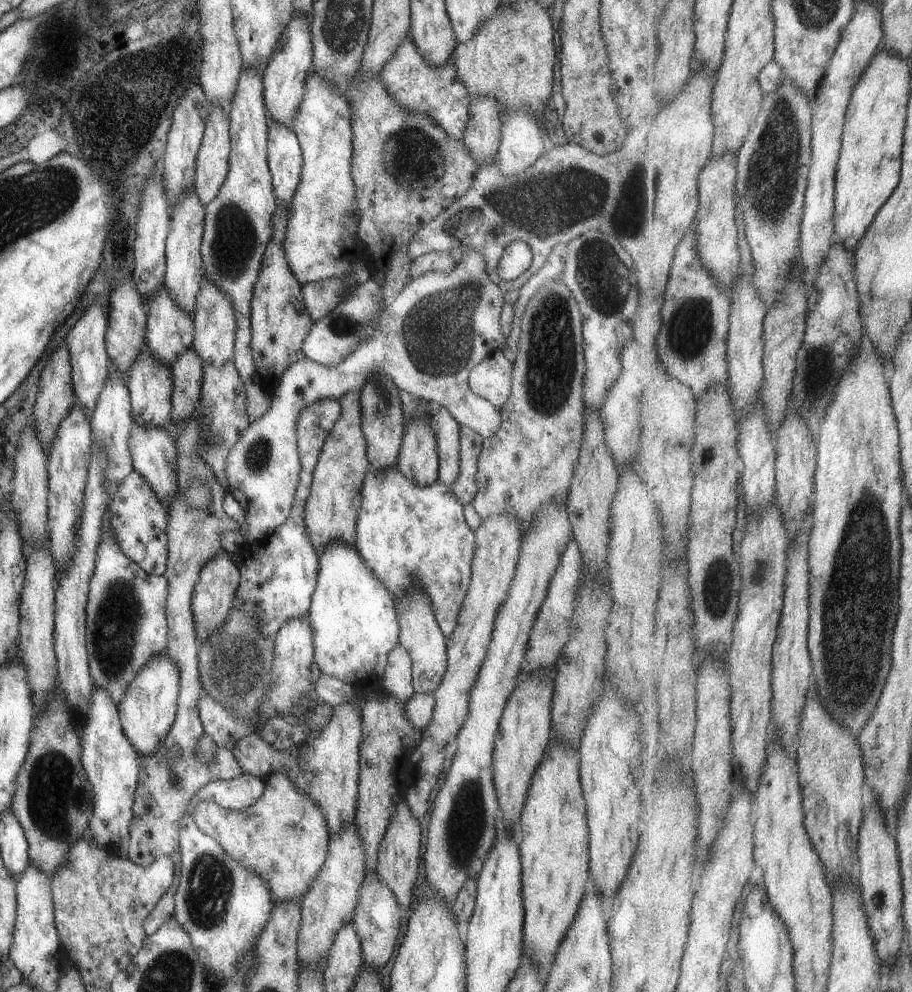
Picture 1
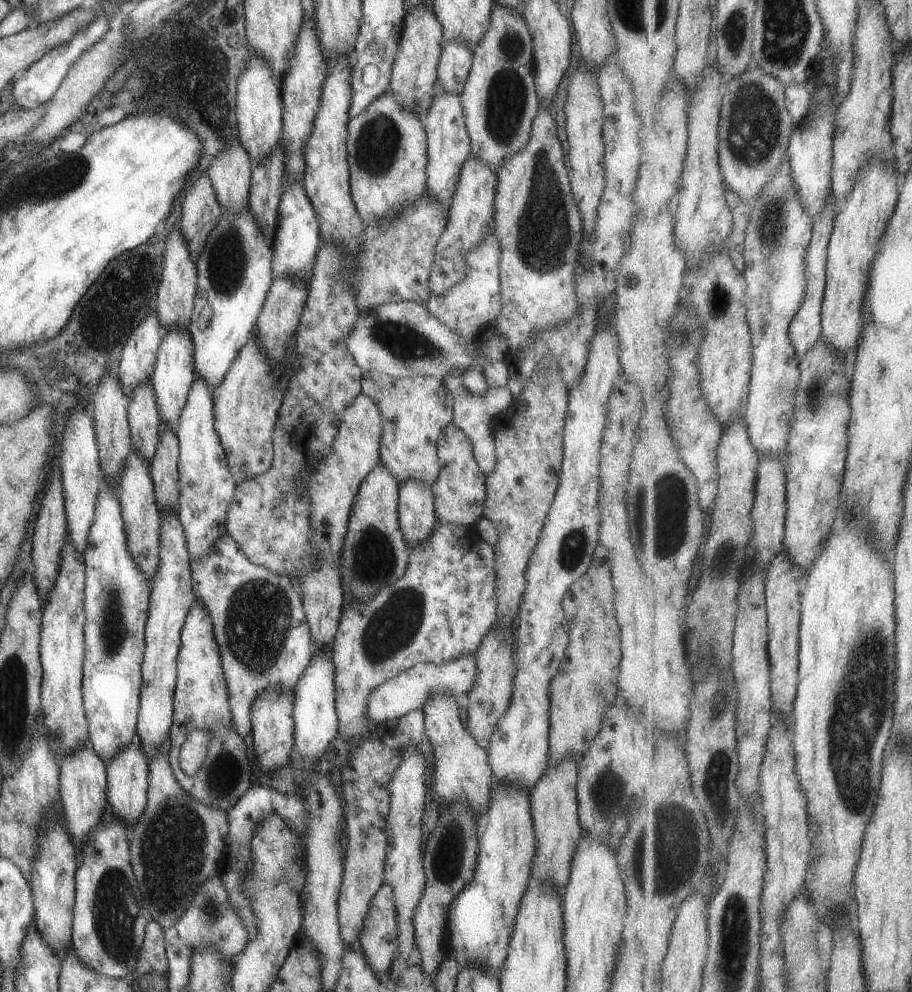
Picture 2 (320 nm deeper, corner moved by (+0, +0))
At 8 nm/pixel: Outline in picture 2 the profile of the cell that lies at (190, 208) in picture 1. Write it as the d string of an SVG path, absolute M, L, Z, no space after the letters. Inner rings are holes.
M186 327L168 329L158 346L154 369L149 378L160 422L177 426L191 383L194 382L192 342Z

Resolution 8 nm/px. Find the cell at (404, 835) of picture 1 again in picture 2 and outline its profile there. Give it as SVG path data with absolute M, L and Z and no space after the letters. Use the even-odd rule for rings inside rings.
M382 883L371 897L358 941L360 952L376 976L389 971L398 952L396 941L395 903L391 887Z

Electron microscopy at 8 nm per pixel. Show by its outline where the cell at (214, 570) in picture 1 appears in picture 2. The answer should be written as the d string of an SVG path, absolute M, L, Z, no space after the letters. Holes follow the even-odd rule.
M199 600L185 615L176 657L173 722L168 732L166 757L172 775L185 793L209 808L227 813L239 797L253 786L253 762L245 754L243 739L233 730L219 649L212 633L208 612ZM194 730L200 730L202 734L210 736L210 739L199 768L193 774L186 775L180 769L178 754L185 734Z

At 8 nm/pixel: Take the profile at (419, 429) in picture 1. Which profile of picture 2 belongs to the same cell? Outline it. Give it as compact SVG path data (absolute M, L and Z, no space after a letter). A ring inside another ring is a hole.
M417 481L401 483L396 505L400 533L408 548L424 543L436 524L430 486Z

